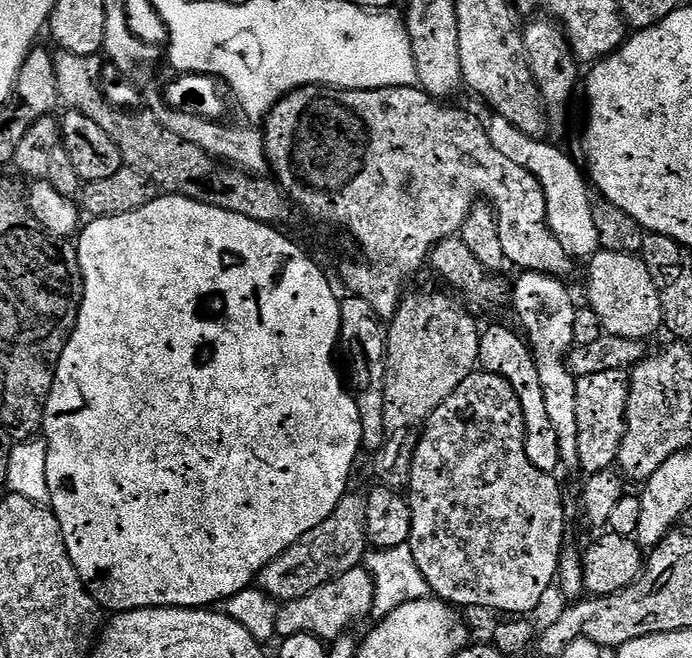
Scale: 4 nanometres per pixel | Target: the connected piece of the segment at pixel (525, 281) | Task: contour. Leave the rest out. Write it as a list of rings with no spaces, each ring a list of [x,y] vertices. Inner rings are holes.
[[[521,271],[516,284],[510,288],[510,304],[516,307],[516,316],[520,319],[519,327],[526,337],[533,356],[536,357],[538,378],[542,381],[542,394],[546,398],[546,414],[550,414],[550,423],[554,426],[554,434],[558,434],[560,447],[560,462],[565,469],[579,469],[578,458],[578,390],[576,389],[577,377],[573,375],[570,367],[570,353],[574,347],[574,314],[578,307],[577,301],[572,301],[568,288],[559,276],[547,276],[541,272]]]

